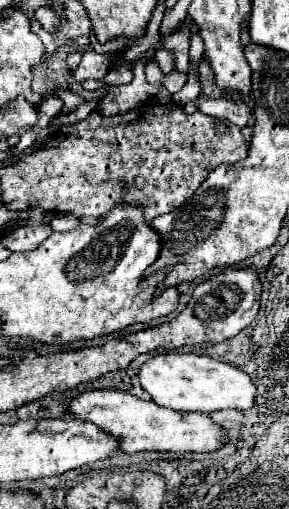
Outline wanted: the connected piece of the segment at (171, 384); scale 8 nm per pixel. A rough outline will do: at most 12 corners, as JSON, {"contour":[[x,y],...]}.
{"contour":[[160,354],[142,388],[178,412],[248,410],[254,380],[198,354]]}

